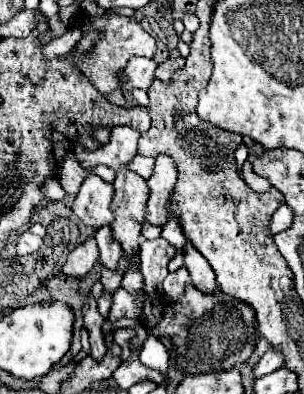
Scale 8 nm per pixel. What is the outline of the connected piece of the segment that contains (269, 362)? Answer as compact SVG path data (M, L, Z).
M268 346L266 354L260 358L260 362L258 362L256 368L254 368L254 376L260 378L260 376L264 376L264 374L270 374L270 372L282 368L282 364L284 364L282 350L274 350L274 346Z

